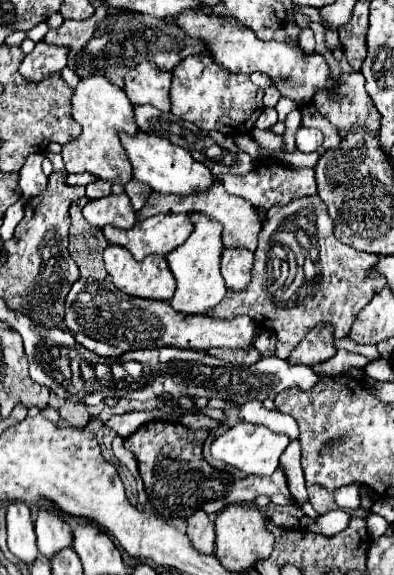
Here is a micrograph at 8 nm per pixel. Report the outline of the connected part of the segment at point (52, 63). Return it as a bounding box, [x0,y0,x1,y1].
[20,41,66,81]

